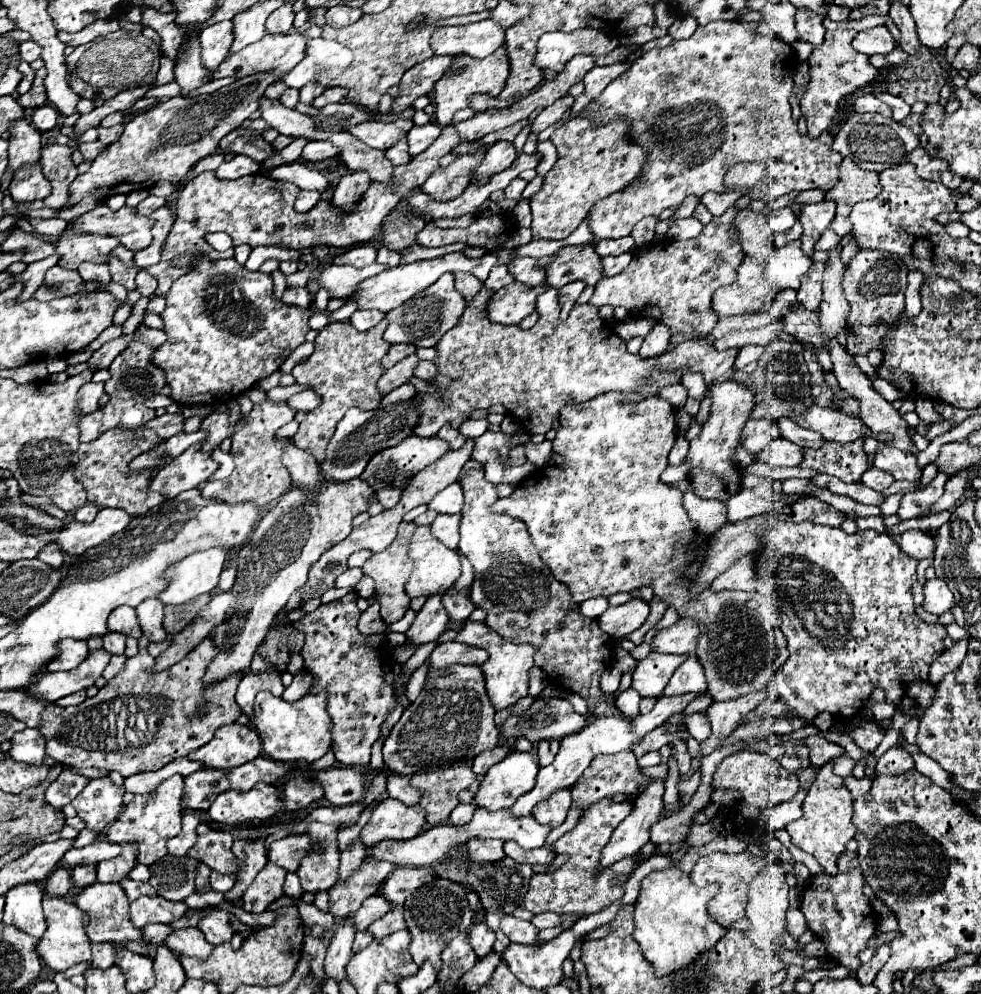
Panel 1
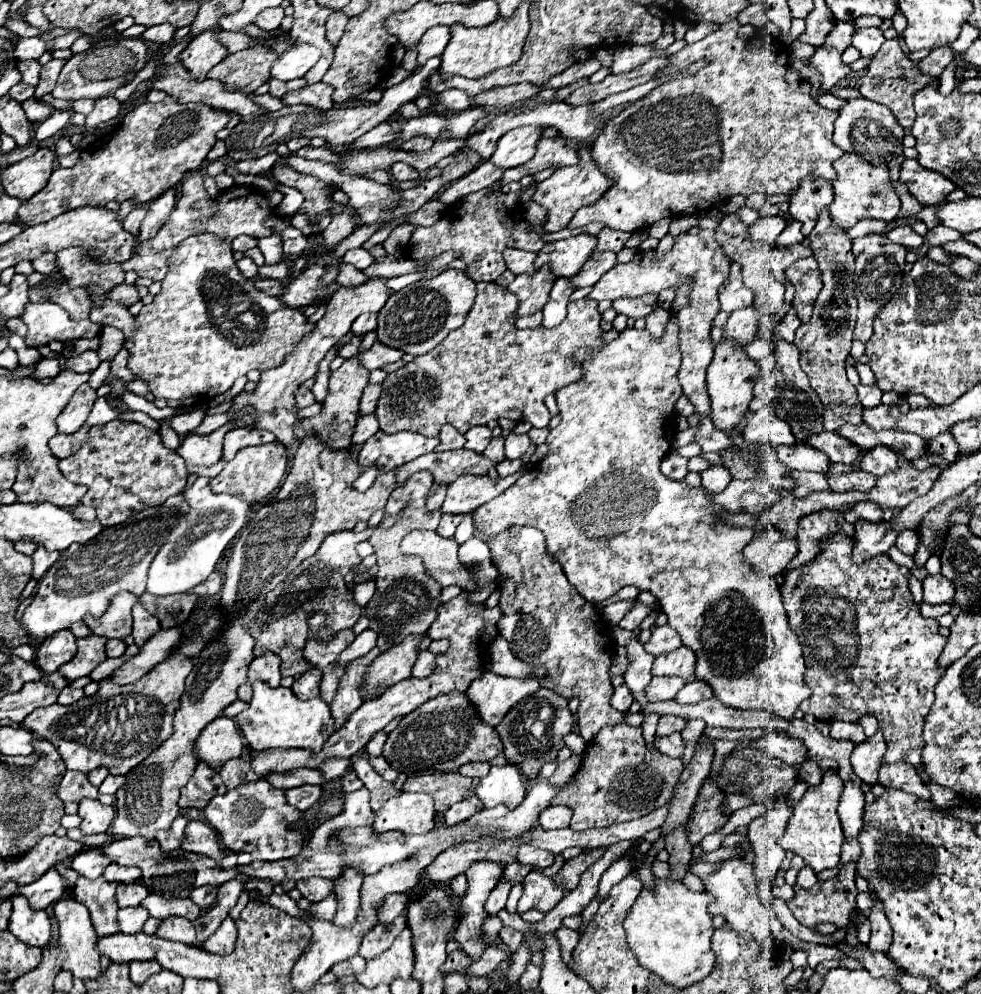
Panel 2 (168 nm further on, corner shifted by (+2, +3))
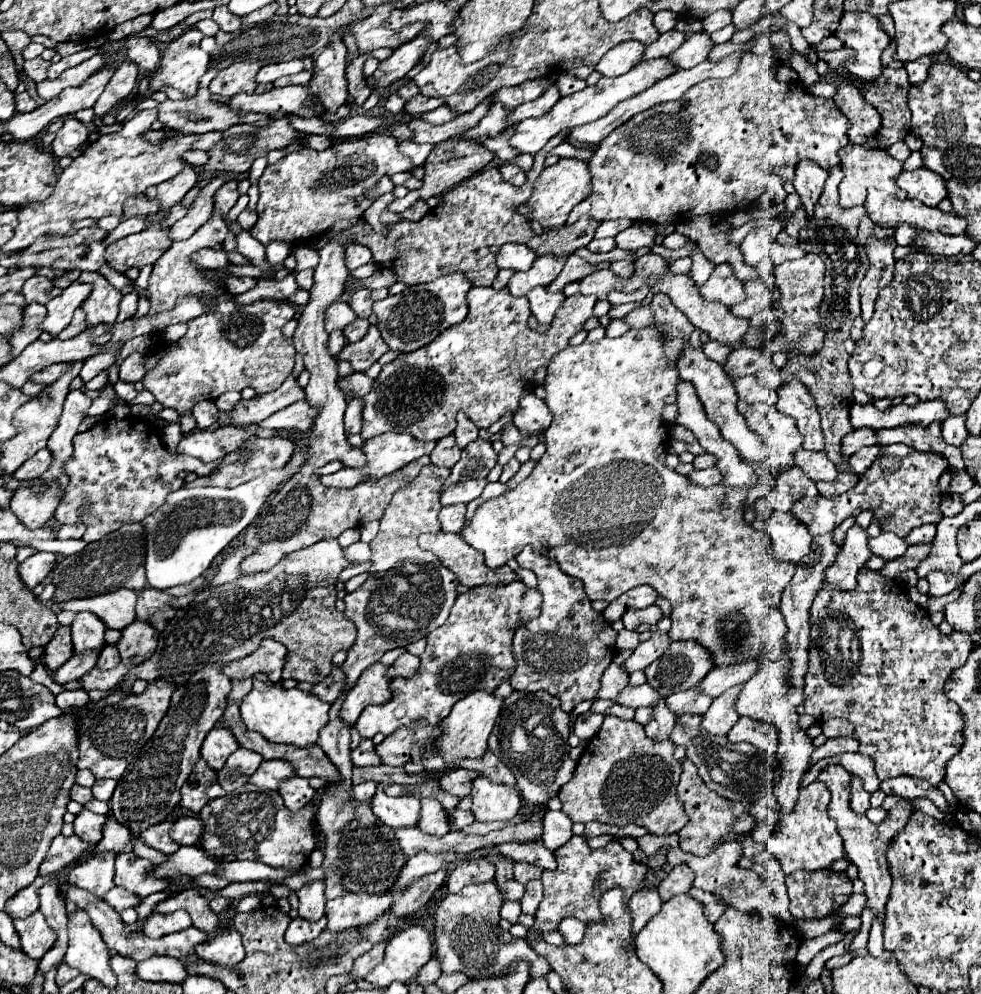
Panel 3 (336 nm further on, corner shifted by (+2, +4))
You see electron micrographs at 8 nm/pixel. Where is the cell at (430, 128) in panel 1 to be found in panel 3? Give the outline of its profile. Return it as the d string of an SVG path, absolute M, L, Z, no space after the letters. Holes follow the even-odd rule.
M403 141L403 143L399 145L399 151L401 151L405 157L409 157L415 167L421 167L421 165L425 163L427 155L431 153L431 149L433 149L431 145L427 145L427 143L415 143L415 141Z

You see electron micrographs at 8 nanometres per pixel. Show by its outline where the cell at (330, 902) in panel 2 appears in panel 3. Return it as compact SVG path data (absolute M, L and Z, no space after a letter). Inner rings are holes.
M295 917L291 923L289 923L289 929L285 931L285 941L291 943L291 945L301 945L305 941L313 941L323 929L327 927L327 919L319 919L317 923L309 923L301 917Z

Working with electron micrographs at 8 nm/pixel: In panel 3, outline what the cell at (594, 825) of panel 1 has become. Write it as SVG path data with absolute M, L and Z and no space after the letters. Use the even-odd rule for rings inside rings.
M529 881L527 887L525 887L525 895L521 899L523 913L535 915L541 899L543 899L543 885L541 885L541 881Z

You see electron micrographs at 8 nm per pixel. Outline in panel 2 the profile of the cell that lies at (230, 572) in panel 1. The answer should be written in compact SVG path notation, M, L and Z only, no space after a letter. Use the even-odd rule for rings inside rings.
M213 572L213 576L209 576L209 580L205 580L201 586L189 590L189 592L195 592L197 596L215 596L219 590L221 590L221 584L223 584L223 578L219 572Z

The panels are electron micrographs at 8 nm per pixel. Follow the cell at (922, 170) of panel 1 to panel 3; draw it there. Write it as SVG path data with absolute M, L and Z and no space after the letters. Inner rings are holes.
M921 167L917 171L903 171L897 177L897 185L907 191L909 199L917 199L927 207L937 207L947 197L945 179L927 167Z

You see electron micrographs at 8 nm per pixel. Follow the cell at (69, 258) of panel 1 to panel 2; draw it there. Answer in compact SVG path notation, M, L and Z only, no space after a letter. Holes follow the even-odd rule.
M67 248L57 252L57 270L67 278L71 288L101 284L105 292L115 284L121 284L125 276L121 264L97 264L97 260L89 260L85 248Z

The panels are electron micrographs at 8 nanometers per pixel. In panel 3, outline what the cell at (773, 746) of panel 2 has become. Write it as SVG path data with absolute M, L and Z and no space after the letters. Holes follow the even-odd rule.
M739 717L739 721L733 725L733 729L727 733L729 741L745 741L755 745L761 751L777 753L777 731L769 727L767 723L761 723L759 719Z

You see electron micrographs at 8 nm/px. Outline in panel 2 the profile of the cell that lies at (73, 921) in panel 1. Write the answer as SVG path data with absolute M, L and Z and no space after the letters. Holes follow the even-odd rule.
M65 896L61 900L57 900L53 904L53 914L55 914L55 920L57 920L57 926L59 926L59 948L67 954L67 958L63 960L63 970L69 970L73 972L75 978L97 978L101 974L101 968L99 968L99 952L95 948L95 942L97 942L97 934L91 926L91 920L89 920L89 910L73 900L71 896Z

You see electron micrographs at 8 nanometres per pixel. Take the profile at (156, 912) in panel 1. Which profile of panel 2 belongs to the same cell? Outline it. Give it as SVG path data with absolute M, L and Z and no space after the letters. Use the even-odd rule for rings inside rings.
M149 894L141 902L141 906L159 920L165 920L169 916L183 916L187 920L195 920L201 912L201 908L197 908L197 904L193 904L189 898L163 898L159 894Z

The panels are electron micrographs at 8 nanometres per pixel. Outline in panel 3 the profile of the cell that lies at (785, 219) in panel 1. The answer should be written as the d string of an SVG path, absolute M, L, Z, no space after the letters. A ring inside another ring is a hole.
M757 227L749 231L749 235L741 243L741 253L745 259L745 265L757 265L763 257L769 255L773 247L773 237L767 227Z

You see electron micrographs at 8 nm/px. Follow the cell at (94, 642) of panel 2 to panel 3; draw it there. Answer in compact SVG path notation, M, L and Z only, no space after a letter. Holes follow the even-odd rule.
M81 611L75 615L75 621L71 623L71 635L75 653L99 649L105 643L105 625L101 623L101 619L97 619L97 615Z

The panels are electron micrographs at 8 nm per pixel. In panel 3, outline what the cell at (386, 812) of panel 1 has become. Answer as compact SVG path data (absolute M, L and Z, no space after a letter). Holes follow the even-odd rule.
M421 799L421 821L419 829L423 833L443 837L451 831L449 827L449 813L441 807L437 799Z

